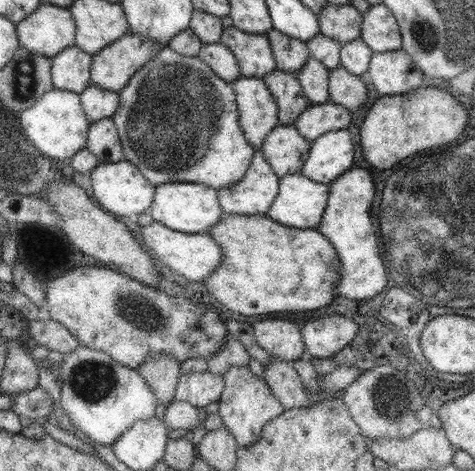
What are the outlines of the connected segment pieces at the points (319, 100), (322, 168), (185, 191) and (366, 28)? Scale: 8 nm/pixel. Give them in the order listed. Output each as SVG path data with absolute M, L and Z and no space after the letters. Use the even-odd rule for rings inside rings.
M310 56L296 75L310 104L322 104L329 100L330 70L319 60Z
M349 129L325 132L311 141L310 152L301 173L310 180L330 184L352 168L354 152L354 142Z
M173 182L156 187L154 201L149 212L154 221L164 224L172 230L188 234L206 233L210 227L222 219L222 208L218 200L218 191L204 184Z
M384 3L370 5L363 16L361 39L374 53L402 49L399 24Z

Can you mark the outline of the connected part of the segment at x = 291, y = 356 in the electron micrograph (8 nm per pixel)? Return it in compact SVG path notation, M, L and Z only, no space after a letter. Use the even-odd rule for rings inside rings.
M262 320L253 325L257 344L272 357L296 361L306 357L301 327L288 320Z

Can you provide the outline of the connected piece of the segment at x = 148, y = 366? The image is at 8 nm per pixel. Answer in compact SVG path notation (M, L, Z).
M161 355L145 361L137 372L156 396L158 404L168 405L174 399L181 363L172 356Z

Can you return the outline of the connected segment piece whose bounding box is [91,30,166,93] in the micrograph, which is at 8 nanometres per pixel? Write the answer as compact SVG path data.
M128 30L124 36L93 55L91 84L110 92L123 91L135 72L164 47L164 44Z

